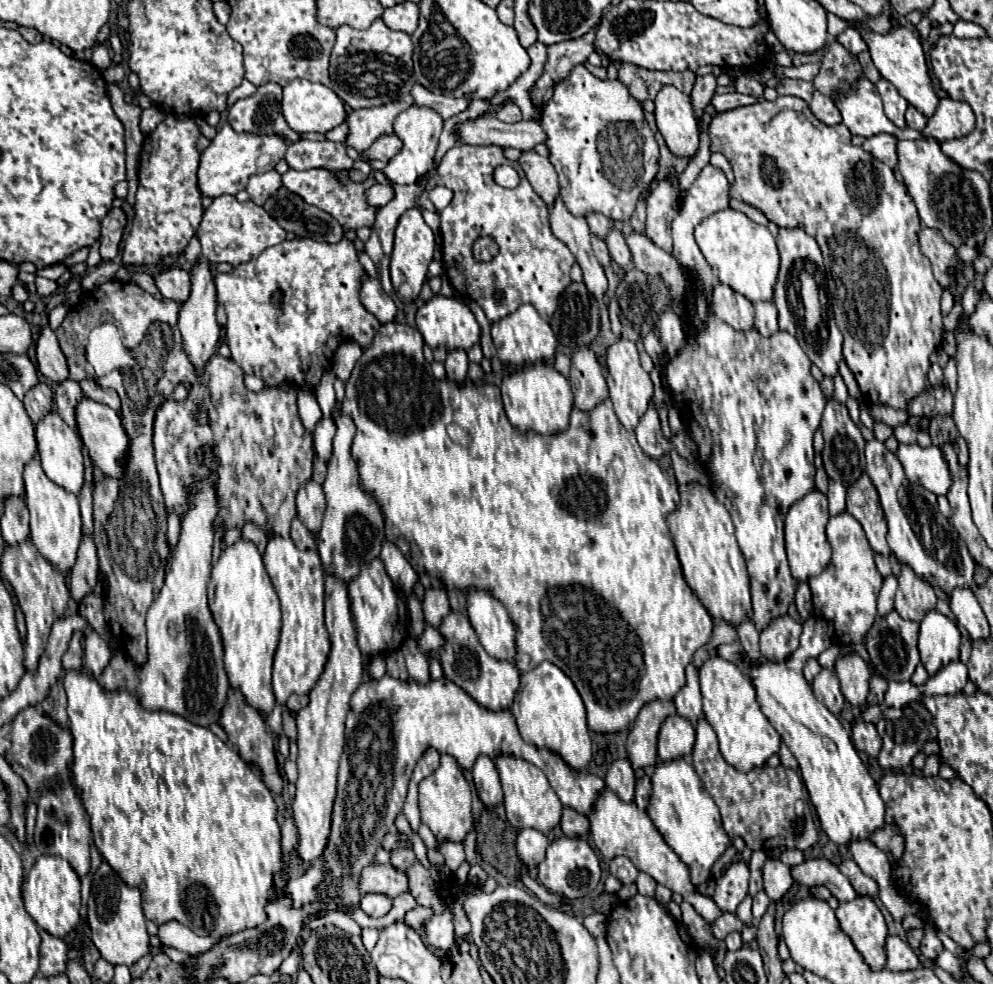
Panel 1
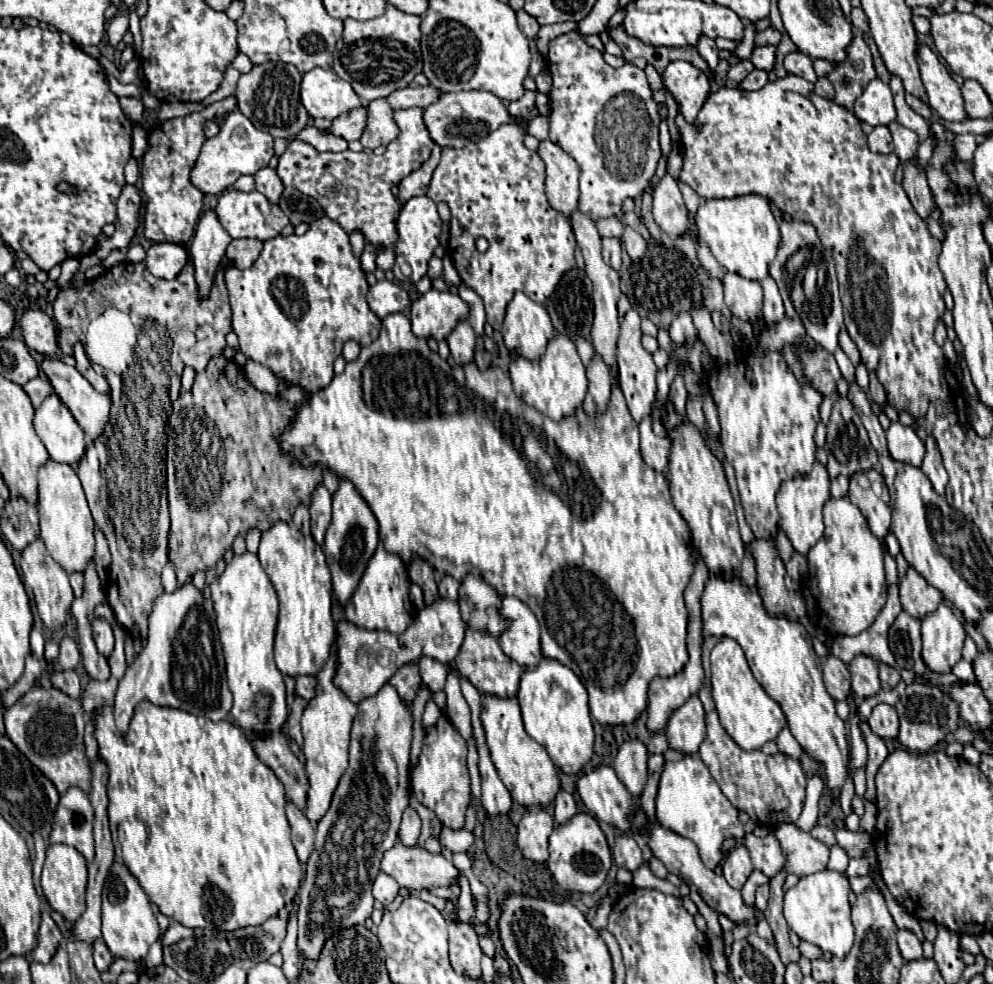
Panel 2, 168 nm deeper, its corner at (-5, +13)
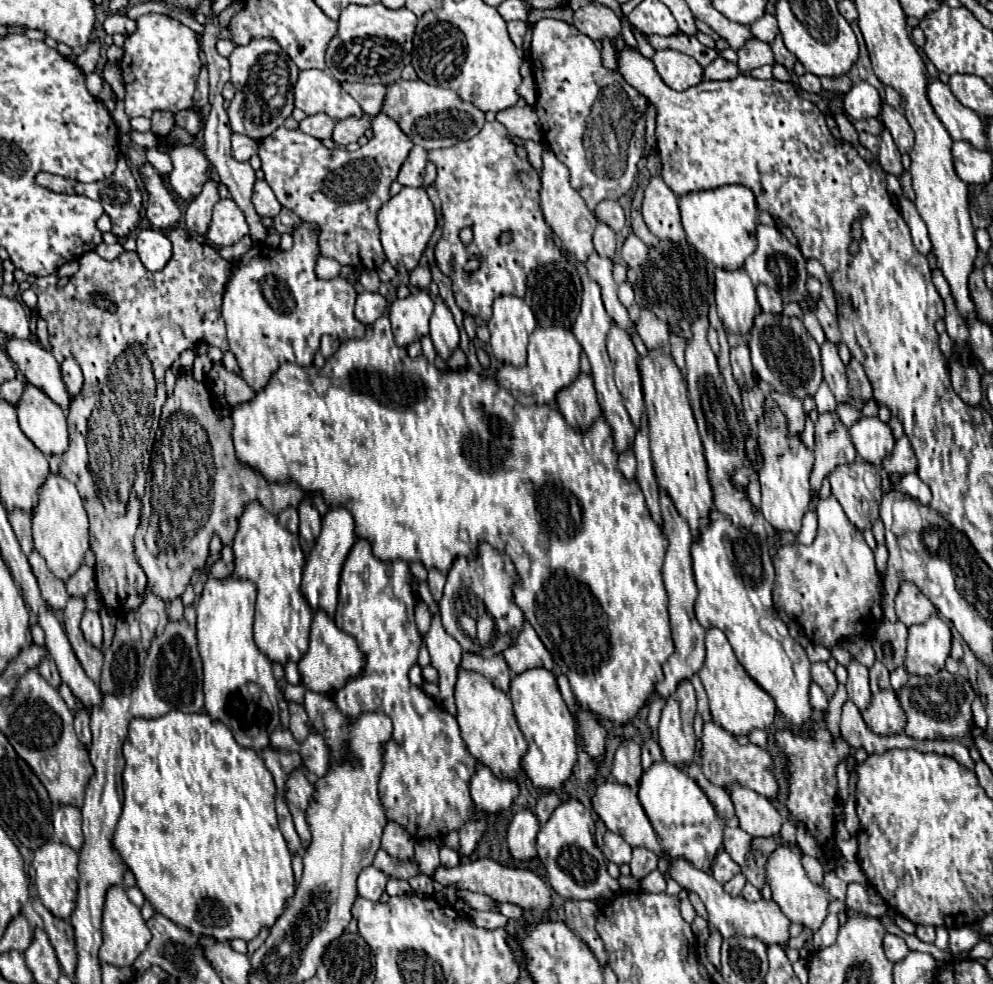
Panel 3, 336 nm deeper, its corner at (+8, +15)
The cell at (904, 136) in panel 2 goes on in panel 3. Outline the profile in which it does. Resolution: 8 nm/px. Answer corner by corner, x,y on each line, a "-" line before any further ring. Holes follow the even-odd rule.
860,119
860,121
856,121
856,131
868,131
868,133
872,133
872,135
882,135
882,131
884,131
884,127
882,127
882,123
878,121
878,119

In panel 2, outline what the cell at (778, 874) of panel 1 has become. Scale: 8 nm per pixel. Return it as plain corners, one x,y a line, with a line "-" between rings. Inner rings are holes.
753,833
745,835
745,847
757,871
765,873
767,877
777,875
785,867
785,859
781,855
781,845
773,835
755,837

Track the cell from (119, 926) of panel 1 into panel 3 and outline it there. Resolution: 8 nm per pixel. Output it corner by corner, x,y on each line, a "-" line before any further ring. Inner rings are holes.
112,885
106,893
104,903
104,917
102,917
102,947
100,947
100,961
110,963
114,967
130,967
136,957
146,949
150,941
150,929
140,915
140,909
128,899
124,887

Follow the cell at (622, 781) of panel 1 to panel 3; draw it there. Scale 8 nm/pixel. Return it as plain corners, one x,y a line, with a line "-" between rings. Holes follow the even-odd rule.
622,741
620,747
614,753
612,759
612,775
618,783
628,785
632,789
638,787
638,781
642,777
640,767
640,745
634,741

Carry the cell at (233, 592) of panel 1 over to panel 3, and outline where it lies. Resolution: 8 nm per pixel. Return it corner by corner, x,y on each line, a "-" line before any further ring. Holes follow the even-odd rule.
228,575
226,579
208,579
204,591
196,605
196,631
198,631
198,649
204,663
204,707
206,713
230,727
234,739
242,747
262,751
268,745
268,737
276,727
256,725
252,721
236,721
228,715
230,697
244,687
246,683
258,683
274,709
278,709
278,687
272,677
272,663
260,653
254,643
254,607
256,607
256,585
250,579
236,579

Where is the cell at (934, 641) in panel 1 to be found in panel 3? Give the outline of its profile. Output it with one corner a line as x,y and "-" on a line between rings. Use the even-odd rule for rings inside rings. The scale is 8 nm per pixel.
932,615
926,623
908,627
906,671
926,677
936,675
951,651
951,630
944,619

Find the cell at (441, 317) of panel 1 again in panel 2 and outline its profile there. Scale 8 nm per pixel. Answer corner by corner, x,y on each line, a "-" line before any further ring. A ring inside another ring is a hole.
431,289
411,303
409,319
417,337
429,339
431,335
433,339
441,341
461,319
467,319
467,313
469,307
459,295

